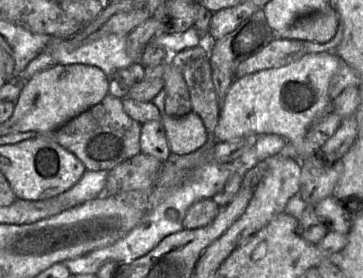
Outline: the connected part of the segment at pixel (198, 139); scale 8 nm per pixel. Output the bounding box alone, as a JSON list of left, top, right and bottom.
[162,111,208,154]

